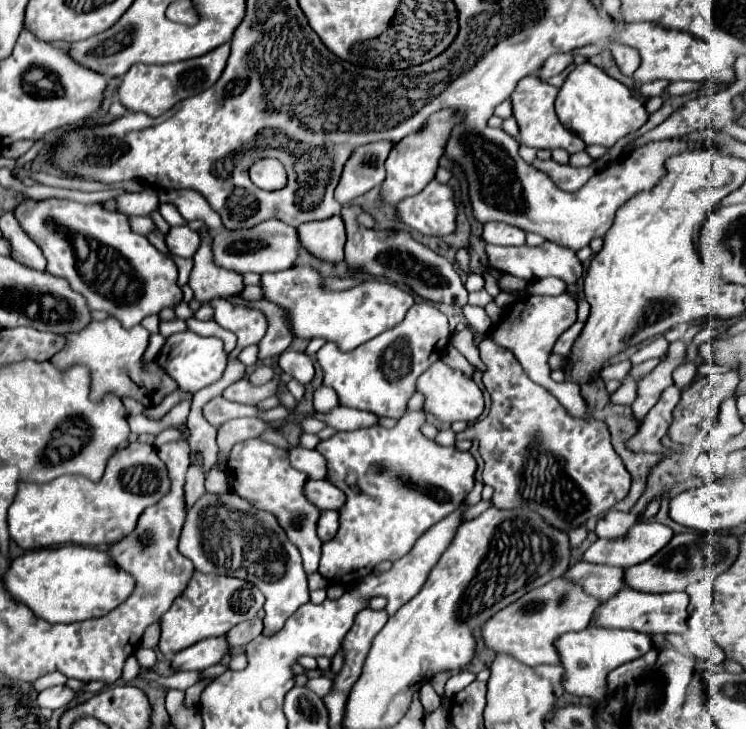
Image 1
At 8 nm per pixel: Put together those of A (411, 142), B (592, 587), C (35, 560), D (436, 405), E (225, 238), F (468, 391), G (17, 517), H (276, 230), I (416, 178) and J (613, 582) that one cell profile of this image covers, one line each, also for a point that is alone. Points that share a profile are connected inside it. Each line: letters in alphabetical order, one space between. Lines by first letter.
A I
B J
C
D F
E H
G

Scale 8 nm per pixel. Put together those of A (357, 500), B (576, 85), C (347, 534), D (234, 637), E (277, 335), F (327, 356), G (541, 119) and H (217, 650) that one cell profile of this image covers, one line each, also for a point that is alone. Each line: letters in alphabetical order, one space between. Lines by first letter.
A C
B
D
E
F
G
H

